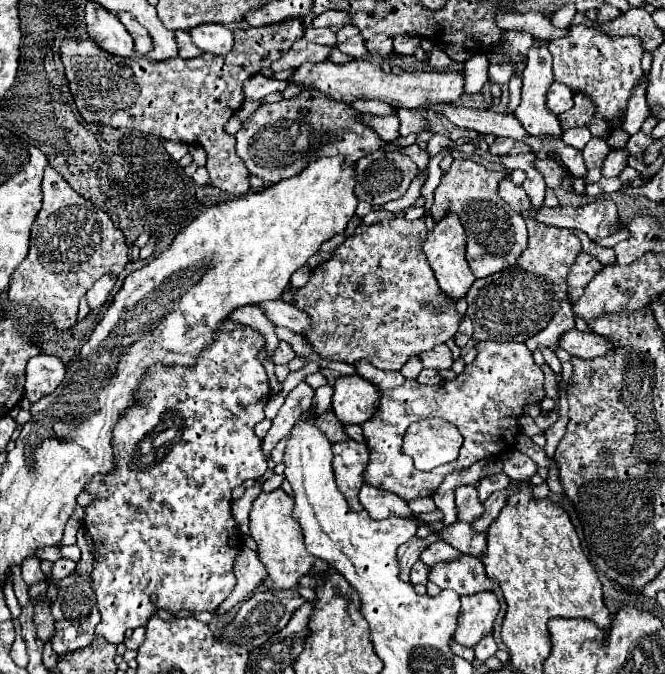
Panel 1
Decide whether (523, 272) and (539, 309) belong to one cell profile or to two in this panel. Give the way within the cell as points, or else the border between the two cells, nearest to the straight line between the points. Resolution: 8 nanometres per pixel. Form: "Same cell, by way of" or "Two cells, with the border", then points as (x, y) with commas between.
Same cell, by way of (540, 290)

